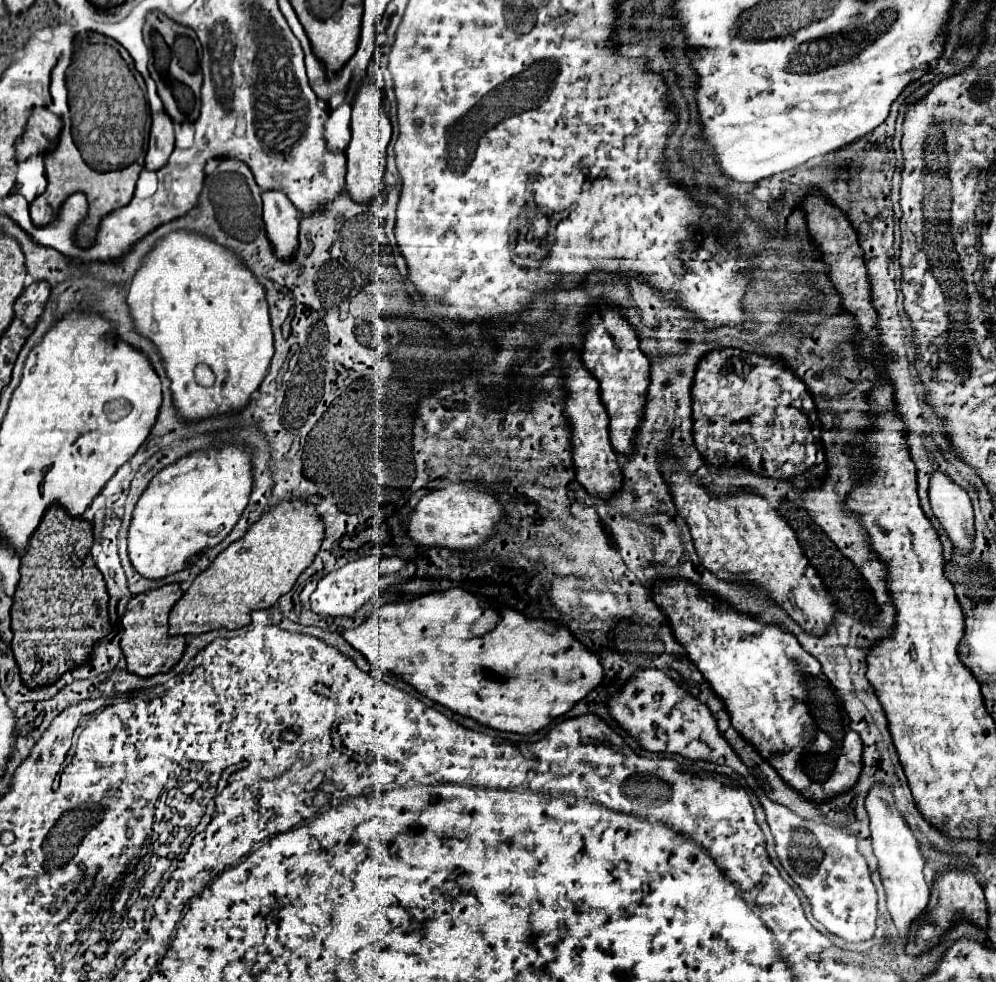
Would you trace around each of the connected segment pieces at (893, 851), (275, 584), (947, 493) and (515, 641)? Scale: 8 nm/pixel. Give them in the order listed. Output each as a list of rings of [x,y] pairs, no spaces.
[[[879,783],[869,791],[869,795],[865,799],[865,809],[867,809],[869,819],[871,819],[873,853],[879,861],[877,869],[881,875],[881,883],[885,887],[887,909],[889,909],[891,919],[899,931],[899,937],[903,939],[903,943],[907,943],[911,923],[923,913],[923,909],[929,903],[929,887],[927,887],[925,877],[923,877],[925,861],[921,857],[917,839],[915,839],[915,831],[911,827],[907,827],[907,821],[897,811],[893,793],[887,785]]]
[[[283,501],[275,511],[263,513],[263,517],[249,527],[245,537],[229,545],[207,571],[197,575],[197,579],[191,583],[191,587],[183,593],[183,597],[175,603],[169,615],[169,635],[201,635],[209,633],[213,629],[239,629],[243,625],[249,625],[251,613],[259,609],[273,607],[281,595],[289,593],[295,585],[297,577],[309,567],[309,563],[315,559],[323,539],[323,521],[315,511],[311,511],[305,503],[295,501]]]
[[[937,471],[931,477],[929,501],[933,515],[941,521],[953,547],[961,555],[971,553],[975,527],[973,527],[973,507],[967,491],[963,491],[947,475]]]
[[[459,587],[385,603],[357,629],[343,631],[343,639],[357,649],[371,667],[379,667],[385,673],[391,671],[431,701],[463,717],[471,717],[485,727],[521,735],[541,731],[603,681],[599,657],[567,633],[567,627],[545,619],[527,619],[511,609],[499,615],[483,597],[459,591]]]

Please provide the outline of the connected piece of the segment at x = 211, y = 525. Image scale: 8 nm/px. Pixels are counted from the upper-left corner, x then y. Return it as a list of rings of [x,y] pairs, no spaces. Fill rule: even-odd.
[[[213,447],[193,453],[159,471],[139,497],[127,535],[133,569],[145,579],[163,579],[183,571],[189,561],[221,543],[251,495],[251,451],[247,447]]]

